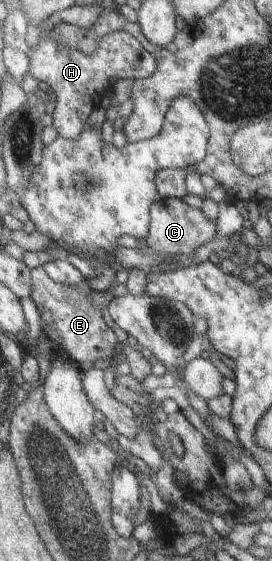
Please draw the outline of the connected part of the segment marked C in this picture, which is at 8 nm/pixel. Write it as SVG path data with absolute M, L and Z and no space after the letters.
M158 198L149 209L149 228L147 229L146 247L167 255L188 255L199 245L211 239L216 233L215 219L204 217L199 209L188 206L182 198Z

